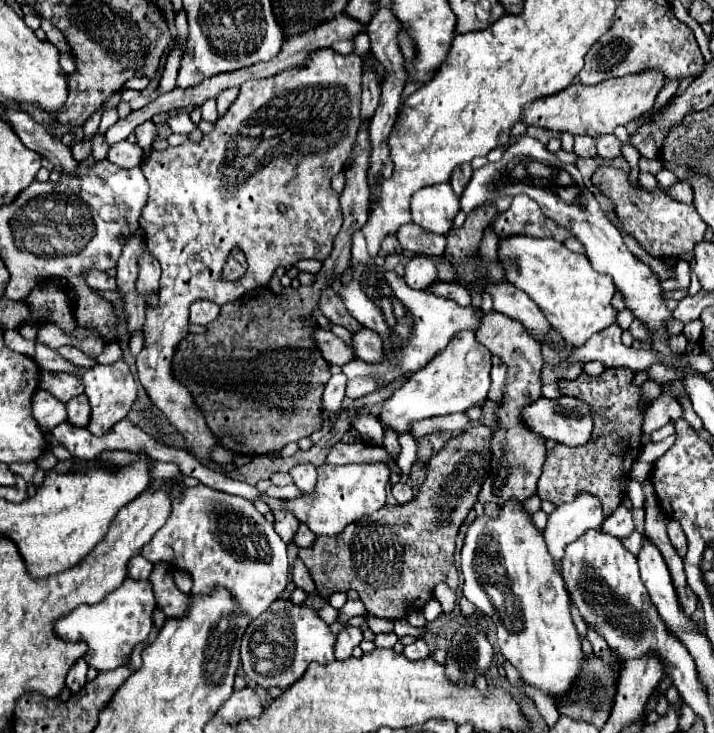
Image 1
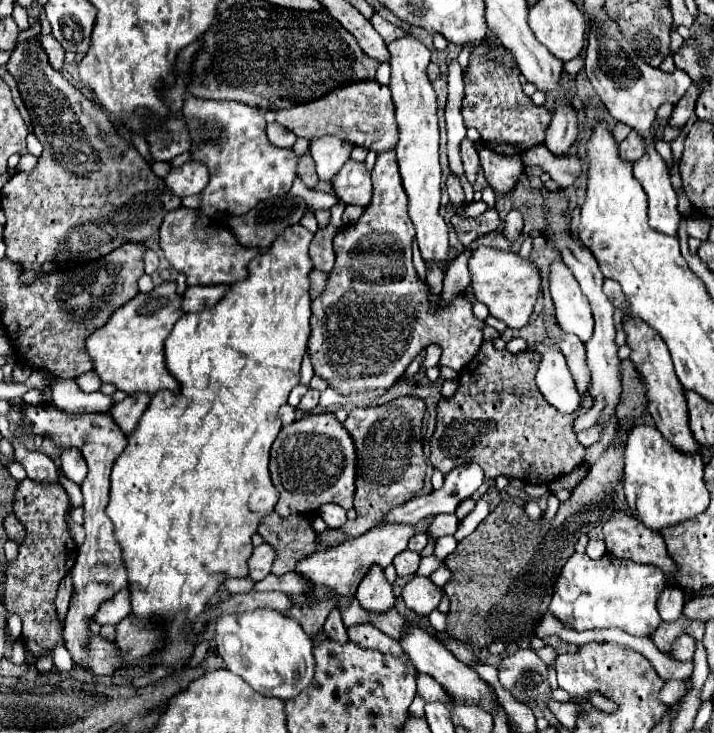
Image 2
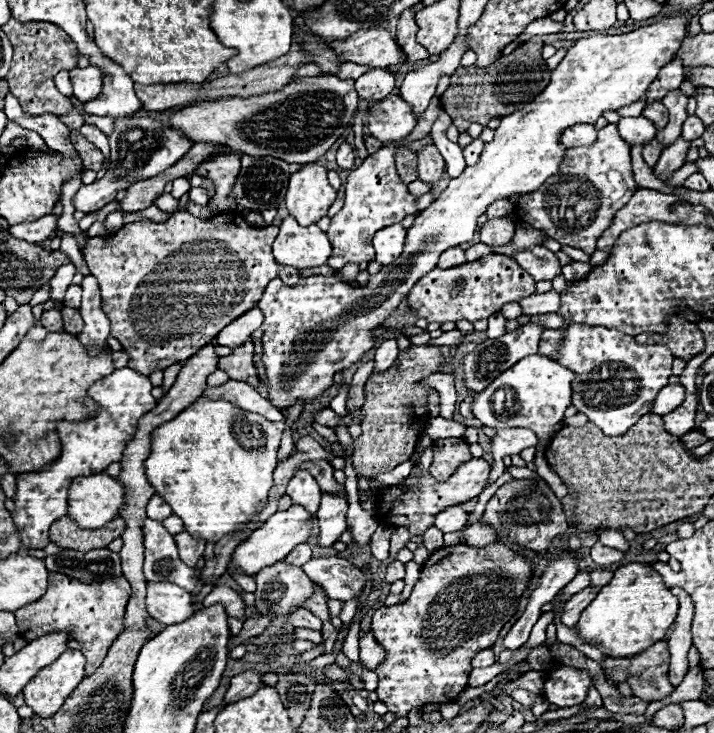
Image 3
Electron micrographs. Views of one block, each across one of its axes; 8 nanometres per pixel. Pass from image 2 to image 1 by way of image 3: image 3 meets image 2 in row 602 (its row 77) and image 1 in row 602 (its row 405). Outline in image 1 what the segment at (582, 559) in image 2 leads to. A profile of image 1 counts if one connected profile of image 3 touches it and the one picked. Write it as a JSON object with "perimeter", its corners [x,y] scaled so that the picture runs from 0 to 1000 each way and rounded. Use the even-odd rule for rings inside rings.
{"perimeter":[[[389,816],[367,840],[353,846],[353,851],[345,857],[336,898],[345,922],[361,936],[403,939],[423,925],[437,900],[445,906],[468,903],[468,879],[471,865],[448,843],[443,829],[431,824],[415,827],[403,816]]]}

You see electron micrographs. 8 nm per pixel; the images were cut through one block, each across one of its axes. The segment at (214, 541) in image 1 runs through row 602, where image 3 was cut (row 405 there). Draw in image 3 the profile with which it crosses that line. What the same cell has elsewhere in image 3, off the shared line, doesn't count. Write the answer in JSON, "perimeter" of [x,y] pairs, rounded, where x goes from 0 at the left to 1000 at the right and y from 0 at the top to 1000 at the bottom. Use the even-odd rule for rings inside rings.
{"perimeter":[[[319,518],[317,524],[305,527],[305,529],[289,529],[283,540],[291,540],[291,543],[314,543],[314,546],[322,546],[325,551],[342,557],[345,562],[359,562],[359,565],[367,565],[370,570],[381,573],[381,576],[392,576],[398,573],[398,565],[392,559],[387,559],[373,543],[367,543],[353,527],[342,524],[342,521],[333,521],[333,518]]]}

